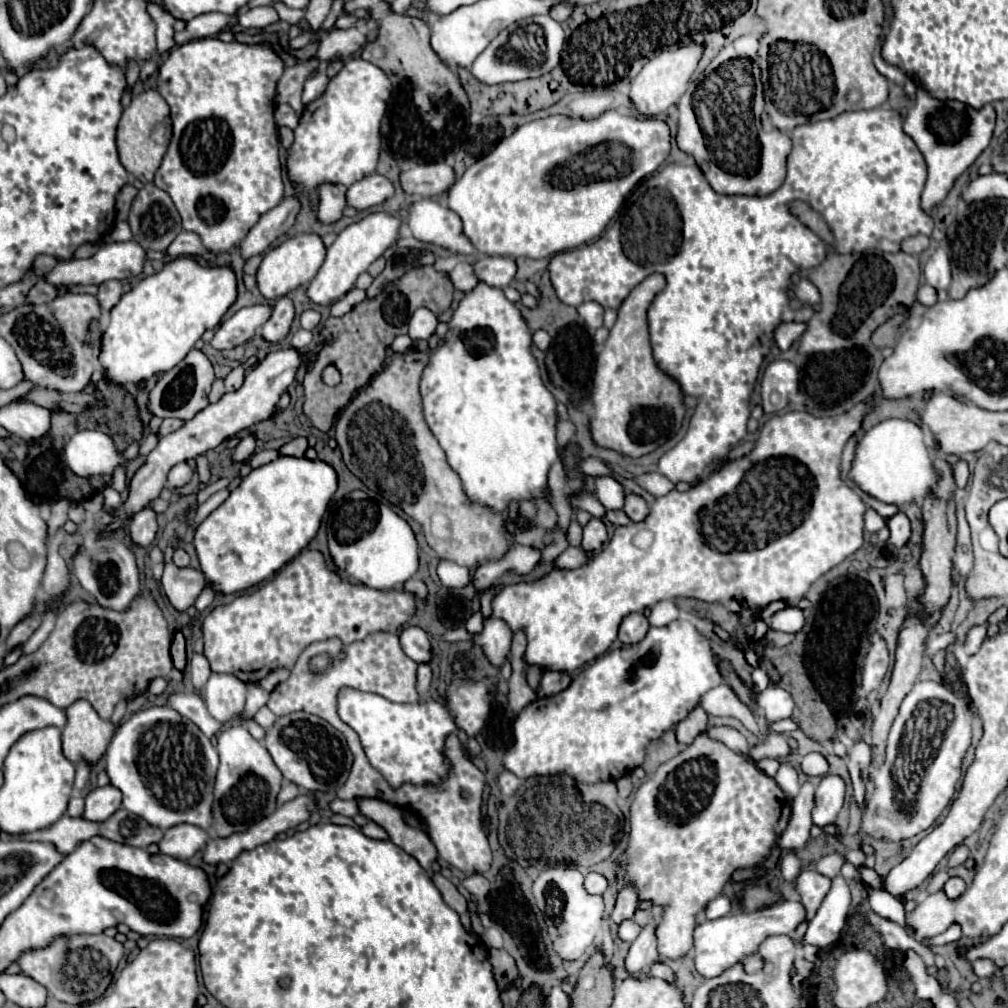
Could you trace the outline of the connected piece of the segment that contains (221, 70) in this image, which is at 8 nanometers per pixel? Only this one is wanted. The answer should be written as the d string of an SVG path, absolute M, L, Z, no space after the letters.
M198 38L176 46L160 64L158 92L172 110L174 134L154 184L172 196L184 230L196 232L212 252L230 250L242 242L260 216L284 198L282 164L278 158L280 142L274 124L274 96L282 72L284 64L270 46L228 44L218 38Z

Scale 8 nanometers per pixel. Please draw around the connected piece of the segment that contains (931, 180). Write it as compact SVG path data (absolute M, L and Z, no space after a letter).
M918 86L918 90L916 90L916 104L908 110L908 116L904 120L904 132L916 142L916 146L922 152L922 156L926 160L926 166L928 166L928 180L926 180L926 186L924 186L924 192L922 192L922 210L924 212L930 212L936 204L940 204L946 198L946 194L950 192L950 188L954 186L956 178L968 166L972 166L974 160L986 150L986 146L990 144L990 138L992 138L994 118L996 118L992 104L986 104L980 110L974 112L974 118L970 120L970 126L968 126L968 134L962 140L958 140L956 144L944 144L926 126L928 124L928 116L932 112L936 114L938 108L940 108L940 102L936 98L932 98L924 88Z

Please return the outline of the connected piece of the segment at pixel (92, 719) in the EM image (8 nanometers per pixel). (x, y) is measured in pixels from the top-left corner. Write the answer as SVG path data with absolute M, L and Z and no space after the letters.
M76 700L66 708L66 726L62 730L64 756L70 762L96 762L106 752L114 734L114 724L102 720L88 700Z

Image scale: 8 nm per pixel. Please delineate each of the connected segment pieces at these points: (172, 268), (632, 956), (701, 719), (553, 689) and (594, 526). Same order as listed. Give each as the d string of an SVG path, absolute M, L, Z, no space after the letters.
M180 256L164 264L160 272L146 276L110 312L110 324L102 334L100 364L116 384L136 384L156 372L174 368L200 340L204 330L216 328L226 310L236 302L238 284L232 266L204 266L192 256Z
M652 906L652 920L642 928L640 936L632 942L632 948L626 956L626 970L630 974L646 970L658 958L654 932L662 920L662 914L664 914L664 906Z
M696 706L688 712L688 716L676 724L676 738L680 744L690 744L700 732L708 728L708 714Z
M548 670L540 682L540 696L552 696L552 694L558 694L562 692L564 688L568 688L568 684L572 682L570 674L568 672L554 672L554 670Z
M592 518L586 526L584 526L584 540L582 540L582 548L586 552L598 552L604 544L604 540L608 538L608 530L606 524L598 518Z

